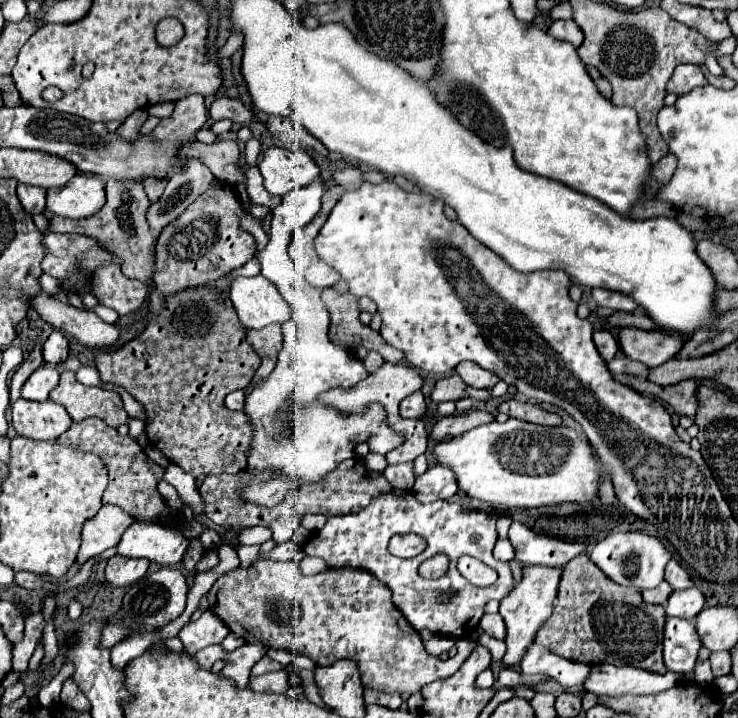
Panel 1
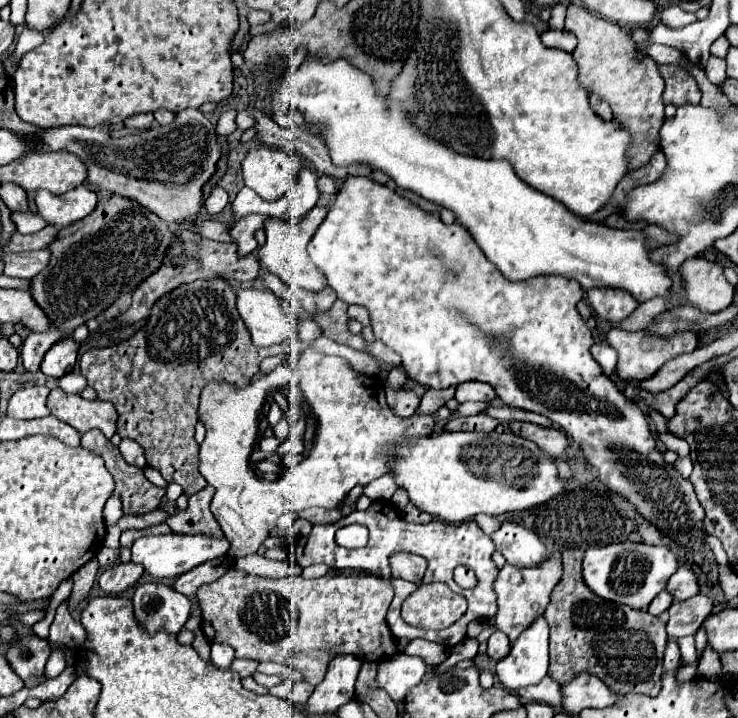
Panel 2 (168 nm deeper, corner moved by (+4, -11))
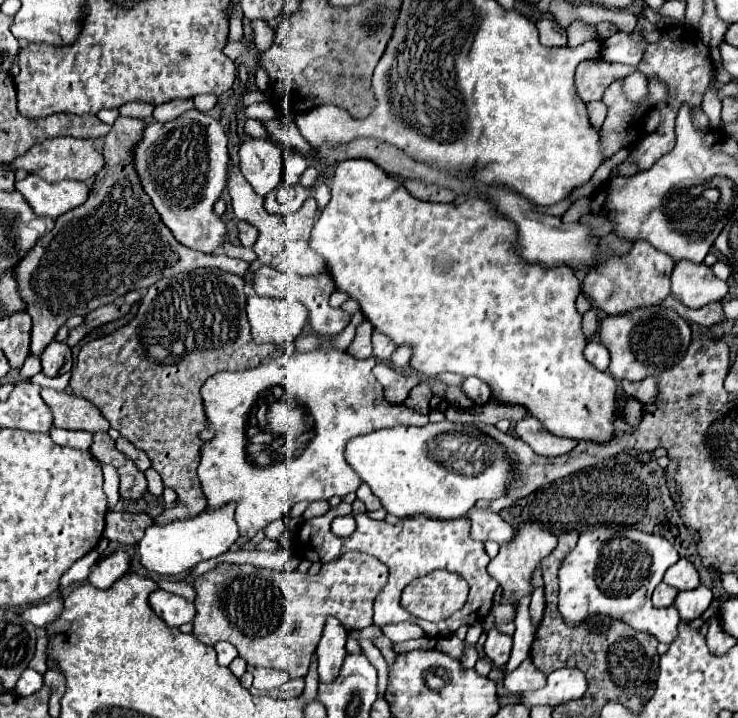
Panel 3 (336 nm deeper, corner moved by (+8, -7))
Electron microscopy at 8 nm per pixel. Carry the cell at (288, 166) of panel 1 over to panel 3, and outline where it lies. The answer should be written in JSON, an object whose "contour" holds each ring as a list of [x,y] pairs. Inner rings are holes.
{"contour":[[[247,139],[241,149],[241,173],[265,197],[283,181],[283,147],[271,139]]]}

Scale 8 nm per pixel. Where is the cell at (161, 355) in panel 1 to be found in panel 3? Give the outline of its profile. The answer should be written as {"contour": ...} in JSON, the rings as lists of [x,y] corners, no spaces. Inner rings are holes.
{"contour":[[[203,267],[185,275],[175,275],[157,281],[147,289],[139,311],[131,323],[117,329],[111,335],[89,341],[81,347],[77,357],[77,367],[71,377],[73,395],[89,399],[103,417],[111,423],[121,437],[129,439],[137,449],[143,449],[151,461],[151,467],[161,475],[163,485],[175,489],[177,507],[165,509],[157,523],[183,521],[197,517],[205,511],[205,495],[201,491],[201,481],[197,479],[197,465],[203,441],[197,437],[205,429],[203,401],[199,395],[201,385],[207,377],[219,371],[241,371],[257,367],[267,355],[277,351],[277,345],[257,345],[251,339],[247,313],[245,313],[245,281],[239,275]]]}

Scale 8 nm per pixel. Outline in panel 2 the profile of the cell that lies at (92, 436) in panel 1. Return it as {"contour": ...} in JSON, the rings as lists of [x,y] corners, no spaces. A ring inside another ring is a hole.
{"contour":[[[93,429],[93,431],[85,433],[81,437],[81,447],[89,449],[89,451],[93,451],[93,453],[97,453],[97,455],[101,455],[105,459],[107,471],[113,475],[115,485],[117,485],[113,493],[123,501],[123,513],[125,515],[127,513],[133,513],[133,515],[137,515],[137,513],[149,513],[149,511],[153,511],[153,509],[159,507],[161,497],[165,495],[165,491],[161,487],[155,487],[151,481],[147,481],[147,477],[143,475],[143,469],[137,469],[137,467],[125,463],[125,459],[121,457],[119,449],[109,439],[105,439],[105,435],[101,435],[101,431]]]}

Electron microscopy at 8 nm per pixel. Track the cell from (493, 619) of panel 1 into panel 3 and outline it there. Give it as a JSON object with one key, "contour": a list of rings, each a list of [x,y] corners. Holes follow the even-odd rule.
{"contour":[[[491,629],[487,633],[487,641],[485,641],[485,655],[497,665],[497,667],[503,667],[509,659],[509,653],[511,653],[511,643],[513,639],[509,635],[503,635],[499,633],[497,629]]]}

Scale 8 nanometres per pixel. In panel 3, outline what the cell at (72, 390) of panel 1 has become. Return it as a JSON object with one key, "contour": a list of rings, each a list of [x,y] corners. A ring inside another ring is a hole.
{"contour":[[[41,389],[43,401],[53,411],[53,425],[61,429],[83,429],[83,431],[107,431],[109,423],[103,419],[101,411],[93,407],[87,399],[67,395],[55,389]]]}

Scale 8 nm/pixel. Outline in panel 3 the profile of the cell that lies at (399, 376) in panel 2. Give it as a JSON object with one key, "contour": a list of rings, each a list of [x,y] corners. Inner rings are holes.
{"contour":[[[401,345],[401,347],[397,347],[397,351],[391,355],[391,363],[393,363],[393,367],[401,369],[401,367],[405,367],[405,365],[409,363],[409,357],[411,357],[411,347],[409,347],[409,345]]]}

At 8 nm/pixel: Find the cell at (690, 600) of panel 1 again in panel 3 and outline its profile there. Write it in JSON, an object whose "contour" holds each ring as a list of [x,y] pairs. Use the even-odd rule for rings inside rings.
{"contour":[[[699,585],[697,589],[691,589],[691,591],[679,591],[673,605],[679,611],[683,621],[693,621],[707,611],[711,599],[713,599],[711,589],[707,589],[705,585]]]}

